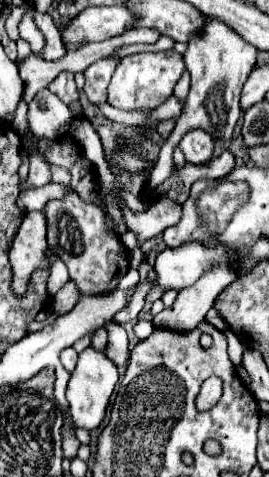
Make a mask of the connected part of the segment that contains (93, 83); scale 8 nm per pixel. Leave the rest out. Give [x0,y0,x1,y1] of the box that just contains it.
[83,58,121,102]

